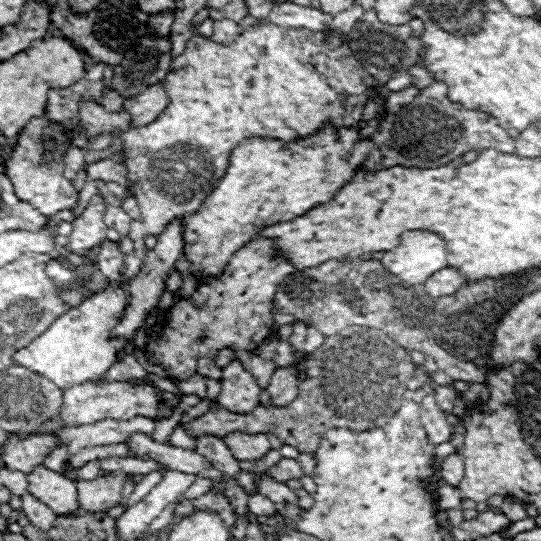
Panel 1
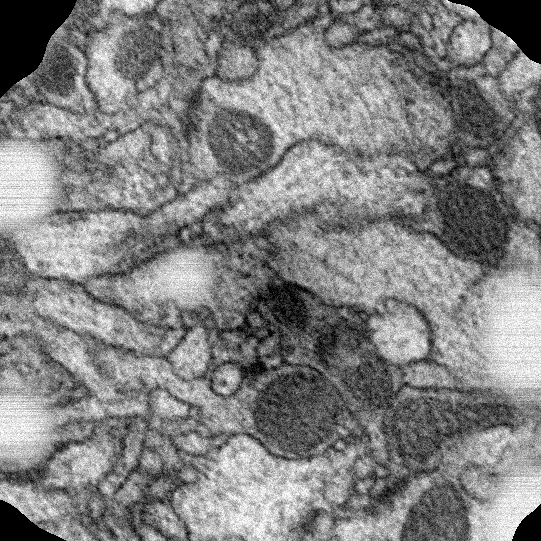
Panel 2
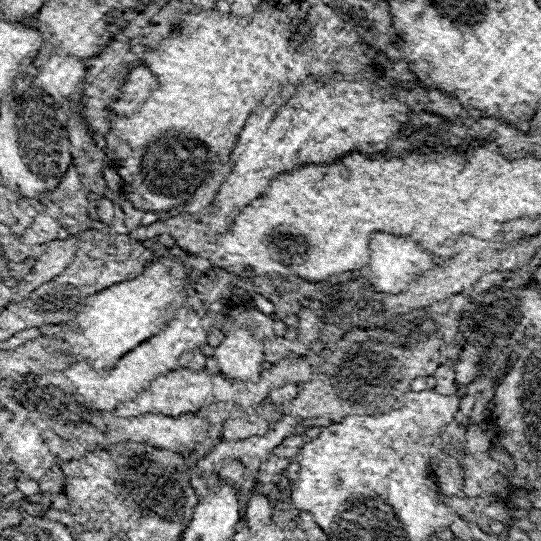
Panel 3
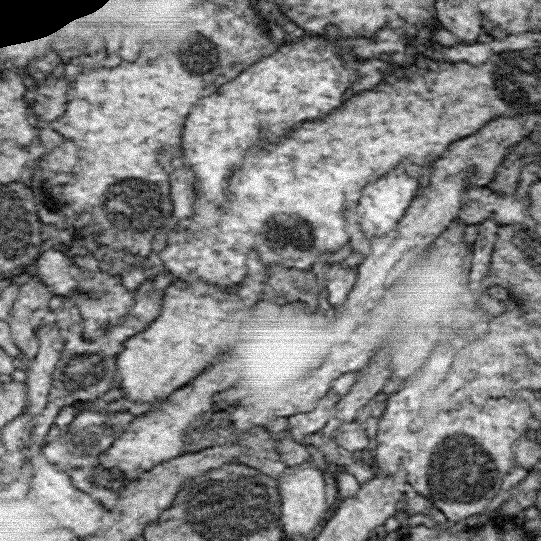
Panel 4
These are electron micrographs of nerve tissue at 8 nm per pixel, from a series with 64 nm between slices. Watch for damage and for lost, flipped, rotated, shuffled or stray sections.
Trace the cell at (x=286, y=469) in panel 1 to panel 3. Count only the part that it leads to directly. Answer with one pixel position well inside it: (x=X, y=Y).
(x=291, y=447)

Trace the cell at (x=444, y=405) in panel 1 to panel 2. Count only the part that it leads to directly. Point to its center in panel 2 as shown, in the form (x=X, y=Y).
(x=365, y=468)

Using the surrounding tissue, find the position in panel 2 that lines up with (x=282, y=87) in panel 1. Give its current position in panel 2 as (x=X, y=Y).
(x=367, y=108)

